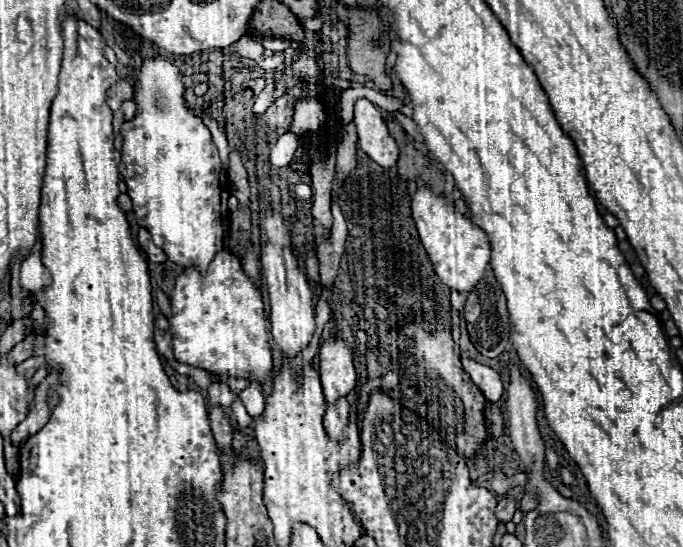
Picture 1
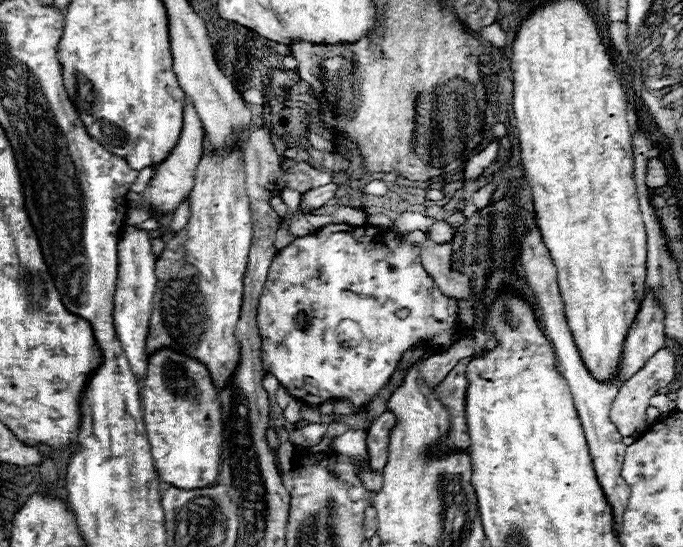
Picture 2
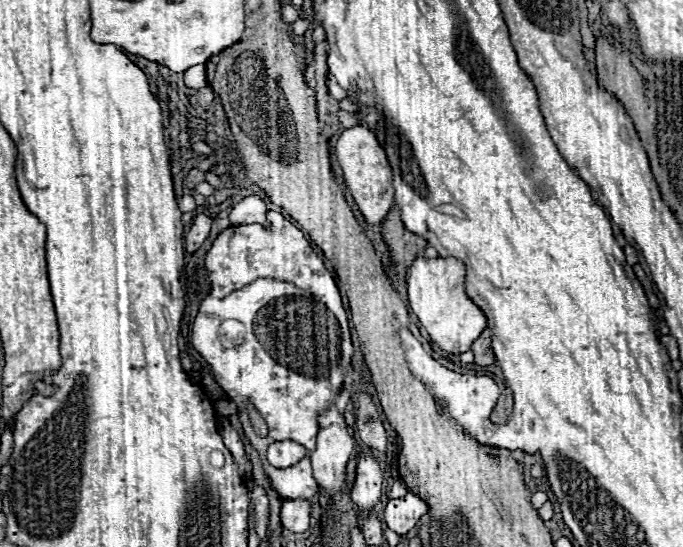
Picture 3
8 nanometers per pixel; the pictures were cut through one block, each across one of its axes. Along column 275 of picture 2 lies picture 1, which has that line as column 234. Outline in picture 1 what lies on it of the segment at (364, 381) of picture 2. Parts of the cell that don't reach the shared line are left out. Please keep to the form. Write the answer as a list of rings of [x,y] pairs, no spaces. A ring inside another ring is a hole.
[[[222,250],[214,256],[204,280],[200,272],[194,272],[194,268],[190,268],[188,272],[176,278],[176,284],[170,296],[172,354],[178,362],[186,362],[202,370],[210,370],[216,374],[224,372],[238,378],[248,378],[250,374],[254,374],[256,380],[266,382],[272,378],[272,352],[268,346],[268,330],[262,330],[264,322],[260,320],[264,320],[264,306],[262,306],[260,290],[248,280],[238,258]]]

